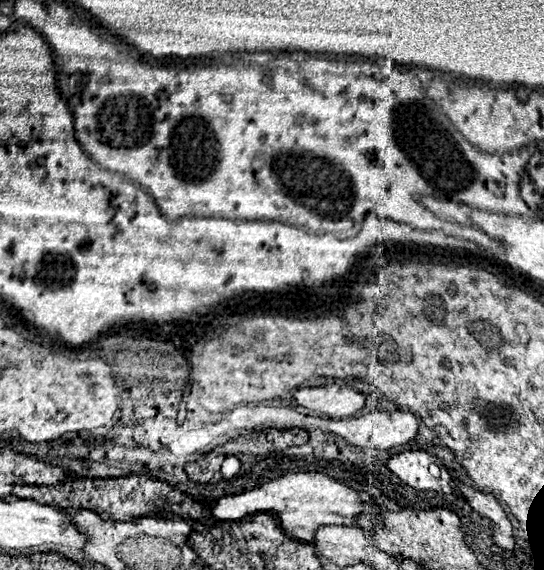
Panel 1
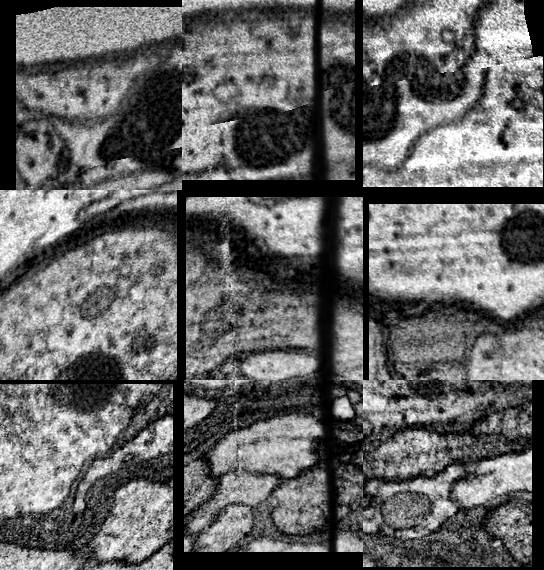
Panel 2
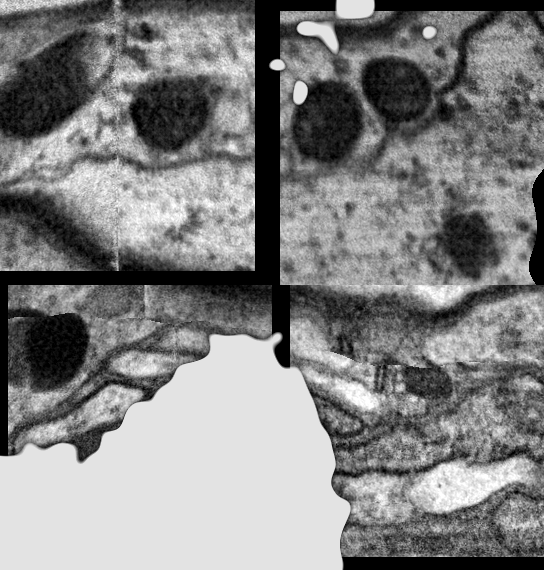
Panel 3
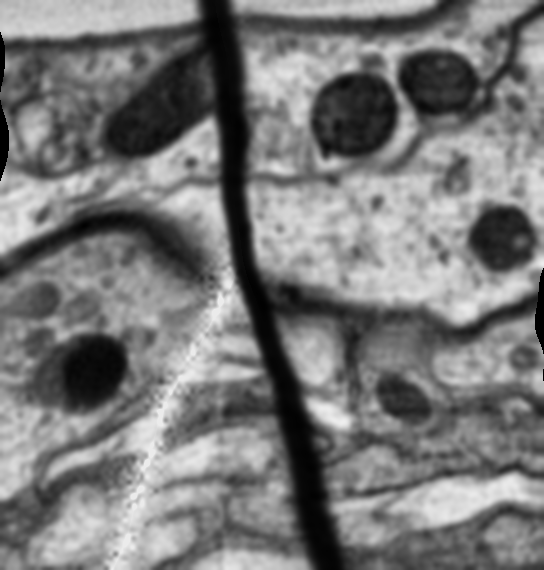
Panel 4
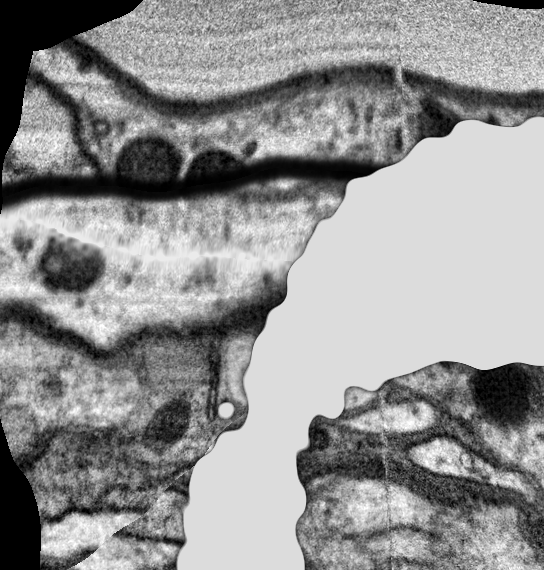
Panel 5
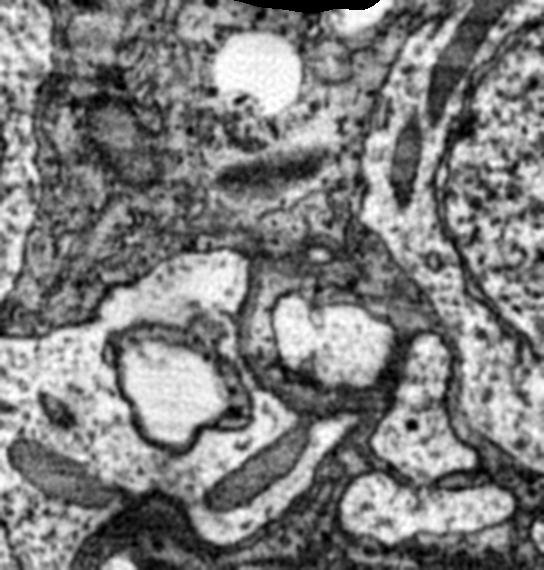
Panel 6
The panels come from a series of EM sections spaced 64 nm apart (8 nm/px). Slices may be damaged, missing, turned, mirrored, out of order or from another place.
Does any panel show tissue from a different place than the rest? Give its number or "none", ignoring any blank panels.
6

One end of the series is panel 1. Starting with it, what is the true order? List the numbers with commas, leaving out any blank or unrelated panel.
1, 2, 5, 4, 3

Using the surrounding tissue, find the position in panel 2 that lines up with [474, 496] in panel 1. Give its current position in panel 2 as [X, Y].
[116, 462]

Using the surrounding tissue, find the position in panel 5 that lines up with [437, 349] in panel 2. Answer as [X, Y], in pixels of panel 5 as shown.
[171, 369]

